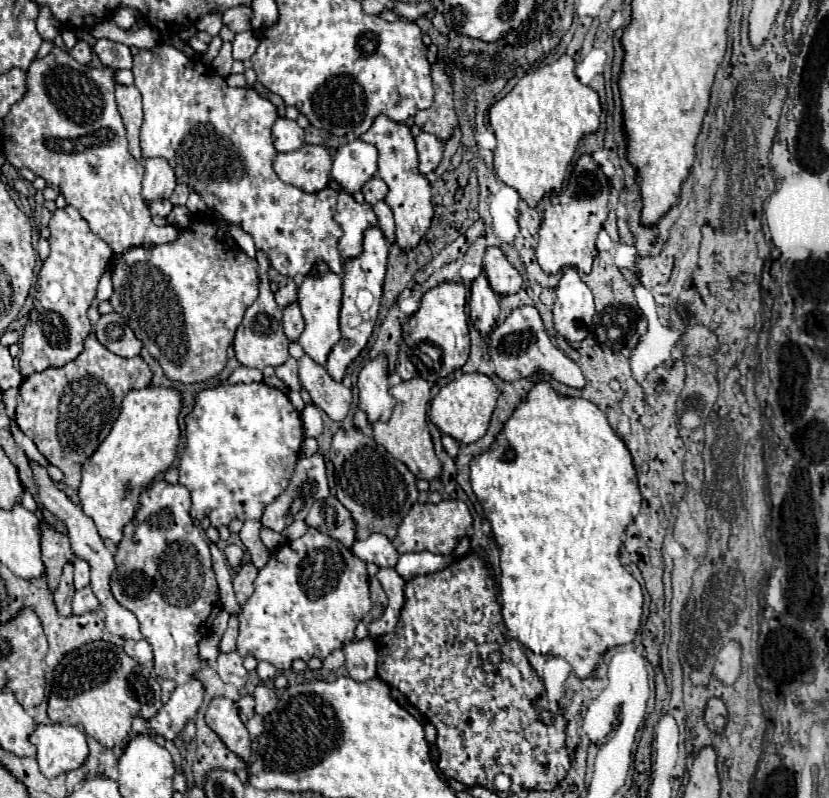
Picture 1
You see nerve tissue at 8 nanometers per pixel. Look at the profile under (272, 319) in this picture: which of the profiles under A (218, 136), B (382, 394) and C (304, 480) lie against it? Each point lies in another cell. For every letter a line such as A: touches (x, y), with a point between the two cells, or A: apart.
A: touches (265, 254)
B: apart
C: apart

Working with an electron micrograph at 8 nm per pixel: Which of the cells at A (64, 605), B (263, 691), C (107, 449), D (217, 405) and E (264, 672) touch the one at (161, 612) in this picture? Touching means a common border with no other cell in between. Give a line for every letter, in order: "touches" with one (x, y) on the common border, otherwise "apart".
A: apart
B: apart
C: touches (136, 511)
D: touches (189, 496)
E: apart

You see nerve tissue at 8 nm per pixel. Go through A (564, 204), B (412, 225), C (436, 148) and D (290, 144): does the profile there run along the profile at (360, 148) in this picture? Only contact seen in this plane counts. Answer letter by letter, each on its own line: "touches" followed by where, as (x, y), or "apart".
A: apart
B: touches (376, 149)
C: apart
D: apart

